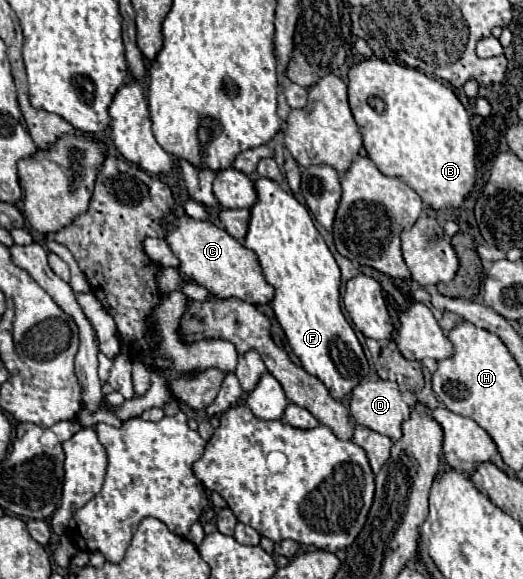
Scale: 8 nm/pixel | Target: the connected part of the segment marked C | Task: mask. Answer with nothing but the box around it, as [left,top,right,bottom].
[166,214,274,306]

